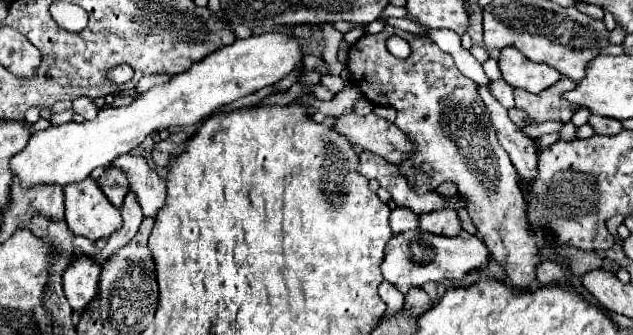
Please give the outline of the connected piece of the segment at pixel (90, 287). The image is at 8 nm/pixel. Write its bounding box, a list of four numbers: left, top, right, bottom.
[62,256,100,314]

